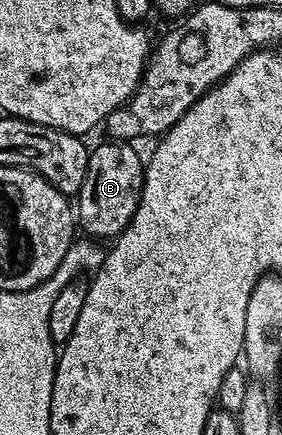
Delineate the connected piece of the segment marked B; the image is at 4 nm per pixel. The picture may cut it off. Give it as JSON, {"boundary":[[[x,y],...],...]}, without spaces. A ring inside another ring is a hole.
{"boundary":[[[107,139],[104,140],[104,145],[99,145],[92,148],[89,152],[89,167],[85,171],[85,183],[81,183],[81,191],[77,195],[77,221],[78,224],[81,226],[82,232],[83,229],[88,238],[91,239],[100,239],[99,237],[108,237],[108,239],[114,239],[119,236],[120,233],[125,231],[125,227],[128,223],[131,222],[133,219],[133,215],[137,211],[137,203],[141,199],[141,191],[143,190],[143,171],[145,168],[145,161],[144,158],[139,158],[139,153],[137,150],[134,149],[134,144],[131,143],[124,143],[118,139]]]}

